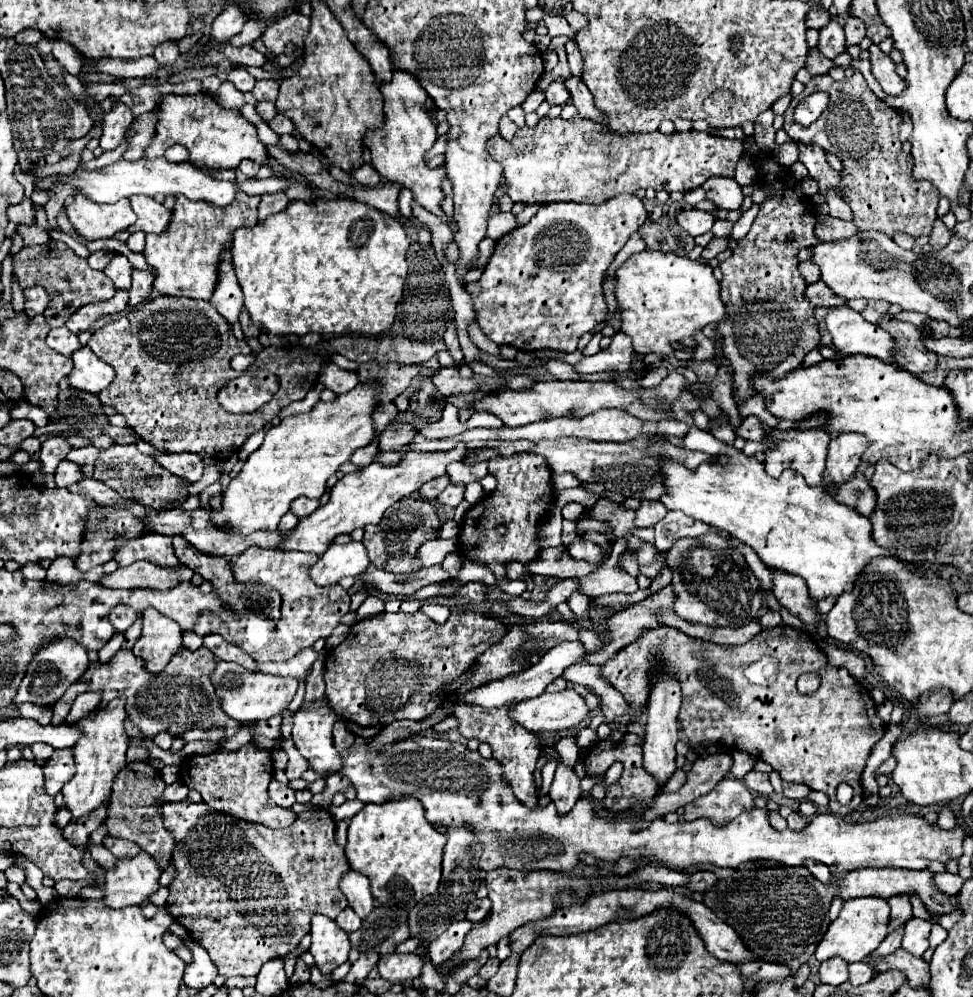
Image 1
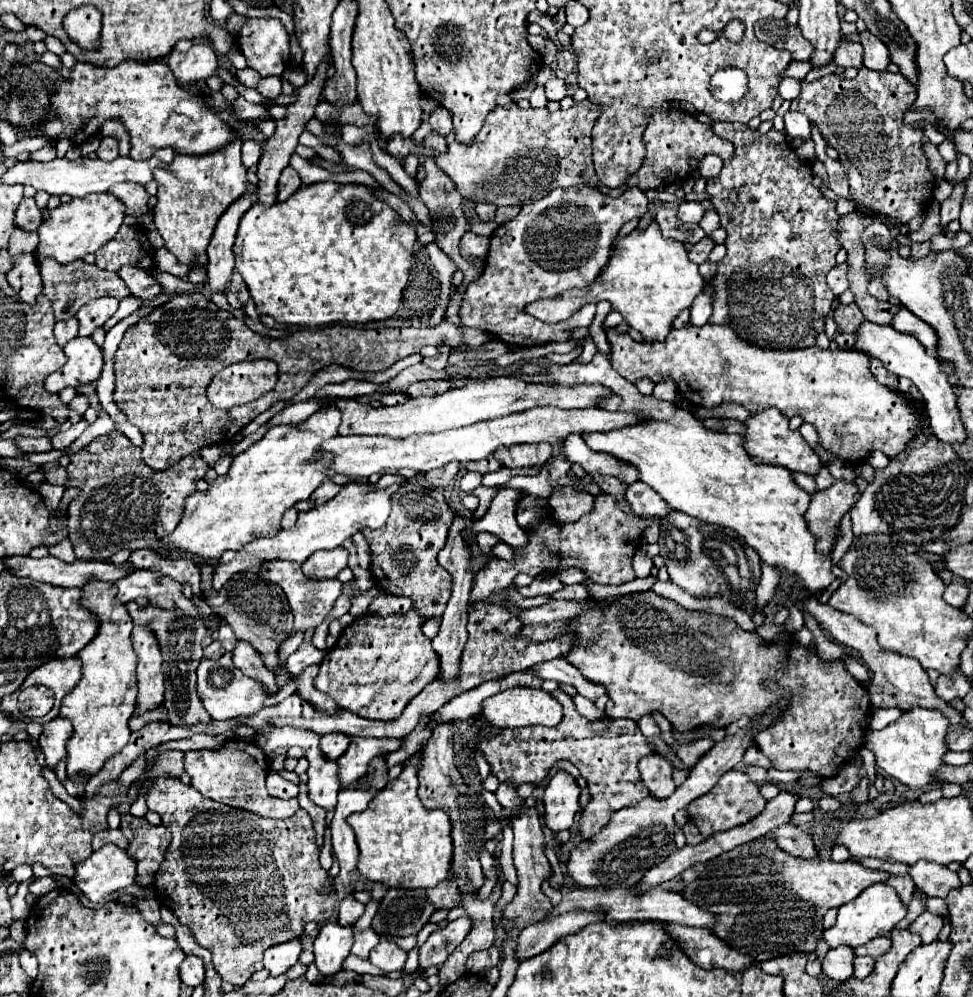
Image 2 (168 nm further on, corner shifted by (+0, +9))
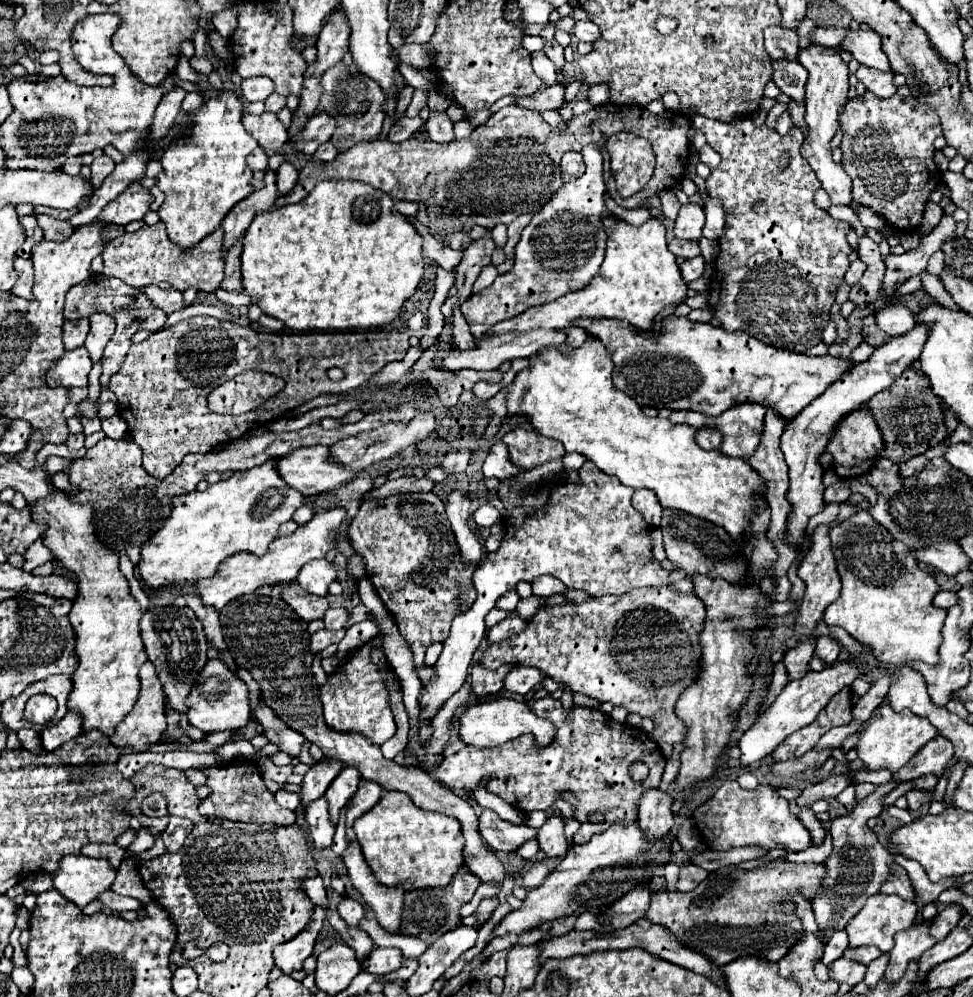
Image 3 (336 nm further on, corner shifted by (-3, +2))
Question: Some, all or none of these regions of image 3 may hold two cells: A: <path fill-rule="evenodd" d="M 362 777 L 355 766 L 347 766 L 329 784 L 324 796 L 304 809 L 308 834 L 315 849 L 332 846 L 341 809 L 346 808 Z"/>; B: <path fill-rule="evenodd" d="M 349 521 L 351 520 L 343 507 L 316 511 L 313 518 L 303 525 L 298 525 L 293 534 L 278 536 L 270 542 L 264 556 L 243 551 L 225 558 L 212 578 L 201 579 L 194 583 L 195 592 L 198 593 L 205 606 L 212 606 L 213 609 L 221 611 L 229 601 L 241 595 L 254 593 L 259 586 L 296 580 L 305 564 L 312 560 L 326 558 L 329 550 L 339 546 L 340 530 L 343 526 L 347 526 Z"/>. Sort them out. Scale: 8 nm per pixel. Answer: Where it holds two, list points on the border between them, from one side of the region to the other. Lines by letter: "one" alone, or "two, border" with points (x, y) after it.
A: two, border (325, 795), (328, 813), (335, 825)
B: one

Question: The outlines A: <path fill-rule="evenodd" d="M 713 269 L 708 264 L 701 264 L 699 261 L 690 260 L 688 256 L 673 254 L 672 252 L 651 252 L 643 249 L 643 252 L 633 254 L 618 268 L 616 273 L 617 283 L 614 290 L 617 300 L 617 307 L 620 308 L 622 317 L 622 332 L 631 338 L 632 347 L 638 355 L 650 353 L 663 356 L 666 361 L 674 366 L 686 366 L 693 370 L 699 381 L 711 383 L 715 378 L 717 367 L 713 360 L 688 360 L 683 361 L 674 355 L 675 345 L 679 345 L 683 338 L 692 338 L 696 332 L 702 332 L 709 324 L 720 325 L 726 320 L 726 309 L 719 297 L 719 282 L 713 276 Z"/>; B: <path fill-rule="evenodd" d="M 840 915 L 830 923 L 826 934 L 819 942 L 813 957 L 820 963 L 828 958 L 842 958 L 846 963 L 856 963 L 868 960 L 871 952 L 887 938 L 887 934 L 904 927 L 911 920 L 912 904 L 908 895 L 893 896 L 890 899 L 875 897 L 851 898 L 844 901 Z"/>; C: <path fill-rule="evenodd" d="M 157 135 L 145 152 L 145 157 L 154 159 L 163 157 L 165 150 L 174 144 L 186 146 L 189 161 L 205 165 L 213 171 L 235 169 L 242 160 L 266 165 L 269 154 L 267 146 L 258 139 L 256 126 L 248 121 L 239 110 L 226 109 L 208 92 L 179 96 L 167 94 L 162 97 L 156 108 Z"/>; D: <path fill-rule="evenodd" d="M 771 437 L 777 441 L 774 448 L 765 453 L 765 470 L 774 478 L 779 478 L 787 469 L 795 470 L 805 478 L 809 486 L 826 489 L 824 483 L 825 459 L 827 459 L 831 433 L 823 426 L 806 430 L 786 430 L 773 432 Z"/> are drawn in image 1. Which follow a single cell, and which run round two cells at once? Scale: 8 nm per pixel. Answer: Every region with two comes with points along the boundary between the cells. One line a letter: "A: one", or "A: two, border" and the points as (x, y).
A: one
B: two, border (888, 901), (887, 904), (890, 911), (886, 924), (887, 933)
C: one
D: one

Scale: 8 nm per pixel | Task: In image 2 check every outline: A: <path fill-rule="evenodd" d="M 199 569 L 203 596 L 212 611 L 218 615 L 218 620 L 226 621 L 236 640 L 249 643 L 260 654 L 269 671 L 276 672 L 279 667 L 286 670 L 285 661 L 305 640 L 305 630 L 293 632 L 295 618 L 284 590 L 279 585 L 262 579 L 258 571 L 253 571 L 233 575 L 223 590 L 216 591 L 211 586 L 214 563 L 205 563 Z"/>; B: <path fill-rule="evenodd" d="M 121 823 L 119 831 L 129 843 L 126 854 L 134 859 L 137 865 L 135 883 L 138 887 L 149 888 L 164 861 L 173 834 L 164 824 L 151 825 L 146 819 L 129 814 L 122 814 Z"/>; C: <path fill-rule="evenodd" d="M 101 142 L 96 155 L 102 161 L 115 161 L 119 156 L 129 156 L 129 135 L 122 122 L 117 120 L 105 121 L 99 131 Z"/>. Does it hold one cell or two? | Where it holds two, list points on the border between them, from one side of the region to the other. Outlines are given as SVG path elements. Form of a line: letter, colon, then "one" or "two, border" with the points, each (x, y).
A: two, border (294, 632), (279, 646), (278, 657), (284, 661)
B: one
C: two, border (102, 138), (105, 136), (113, 138), (117, 143), (119, 155)

